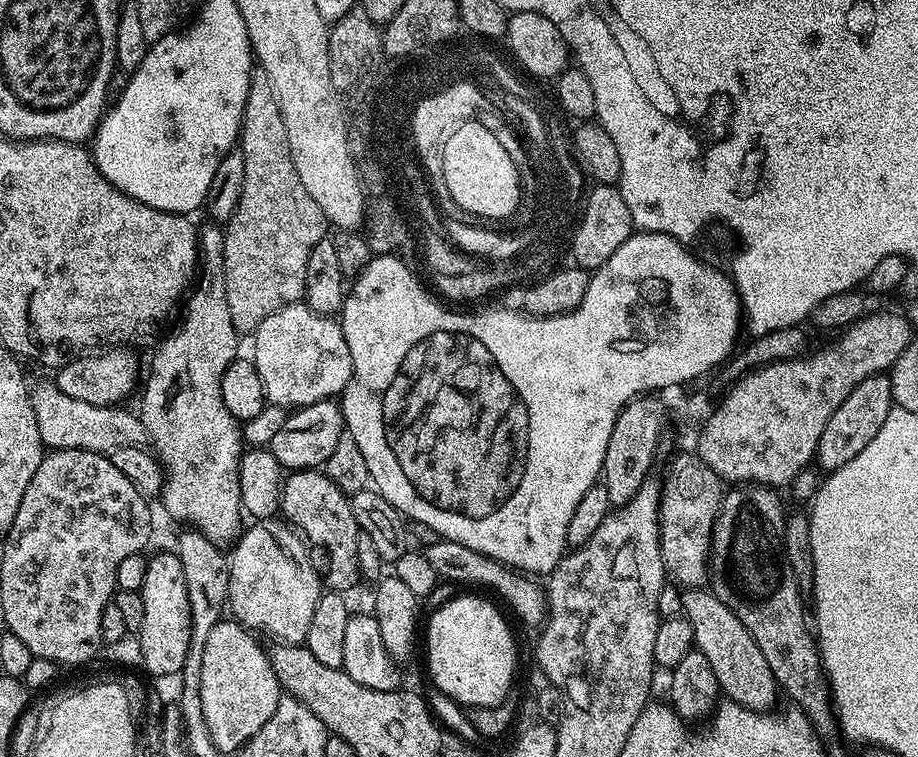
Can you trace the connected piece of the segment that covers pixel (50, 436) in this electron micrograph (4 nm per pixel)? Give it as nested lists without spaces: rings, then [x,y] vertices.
[[[55,382],[40,384],[31,389],[34,422],[38,422],[38,434],[42,434],[45,449],[81,448],[91,452],[111,454],[122,446],[141,446],[149,443],[148,431],[135,411],[127,412],[124,406],[94,406],[90,402],[78,402],[70,394],[62,394]]]

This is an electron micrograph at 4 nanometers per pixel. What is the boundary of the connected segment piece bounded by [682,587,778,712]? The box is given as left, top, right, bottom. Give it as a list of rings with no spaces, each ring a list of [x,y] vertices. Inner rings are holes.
[[[703,587],[694,588],[683,593],[683,617],[690,622],[696,635],[694,644],[702,654],[706,654],[706,662],[710,662],[710,670],[714,670],[714,678],[720,684],[720,691],[727,699],[755,712],[766,712],[777,707],[778,685],[770,666],[766,666],[766,657],[758,650],[758,642],[742,626],[742,622],[710,590]]]

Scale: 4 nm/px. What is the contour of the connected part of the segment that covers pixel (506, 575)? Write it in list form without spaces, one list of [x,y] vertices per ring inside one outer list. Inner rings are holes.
[[[443,538],[433,539],[433,544],[426,548],[426,555],[430,558],[430,566],[434,566],[437,577],[441,581],[453,580],[456,584],[485,584],[493,588],[502,599],[508,600],[508,604],[520,615],[524,624],[539,625],[546,616],[546,596],[536,584],[531,584],[531,579],[525,578],[517,571],[501,564],[499,560],[478,554],[478,550],[470,550],[470,546],[462,546],[462,542],[445,540]]]

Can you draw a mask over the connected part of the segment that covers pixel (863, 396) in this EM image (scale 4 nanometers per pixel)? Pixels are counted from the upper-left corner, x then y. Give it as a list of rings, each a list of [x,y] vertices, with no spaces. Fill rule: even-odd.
[[[877,374],[858,382],[850,394],[846,394],[846,402],[830,414],[830,422],[826,422],[826,430],[822,430],[822,438],[818,438],[818,446],[814,457],[814,464],[821,473],[837,472],[850,458],[855,458],[870,438],[882,430],[882,422],[892,413],[894,401],[890,380],[887,375]]]

